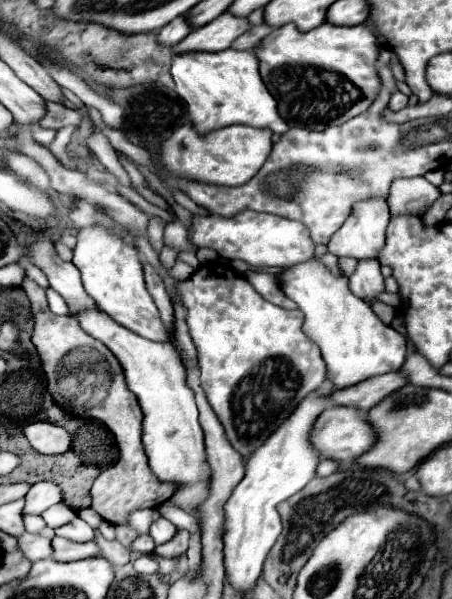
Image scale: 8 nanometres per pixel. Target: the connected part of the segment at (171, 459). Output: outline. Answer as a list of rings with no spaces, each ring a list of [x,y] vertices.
[[[87,311],[79,317],[81,327],[91,333],[95,339],[105,343],[113,355],[119,359],[129,389],[137,395],[139,405],[143,409],[143,447],[149,457],[151,471],[163,479],[179,485],[179,493],[173,501],[189,513],[195,513],[197,505],[187,505],[187,487],[201,485],[203,499],[207,497],[207,483],[211,477],[211,469],[205,463],[205,445],[203,445],[203,429],[197,421],[197,405],[191,389],[185,383],[185,369],[179,361],[179,353],[171,343],[157,343],[143,339],[129,329],[117,325],[109,315],[99,311]]]

